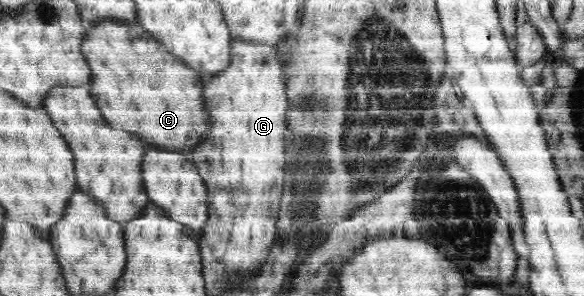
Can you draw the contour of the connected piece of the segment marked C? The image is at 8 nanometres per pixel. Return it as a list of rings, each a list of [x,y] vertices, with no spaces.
[[[110,19],[92,26],[82,43],[82,51],[87,63],[91,66],[91,83],[89,91],[96,95],[96,103],[103,118],[116,130],[123,130],[135,135],[149,147],[156,147],[176,153],[194,151],[200,146],[211,131],[212,120],[208,110],[202,103],[203,82],[202,73],[188,67],[175,55],[172,55],[164,44],[129,23],[112,21]]]

